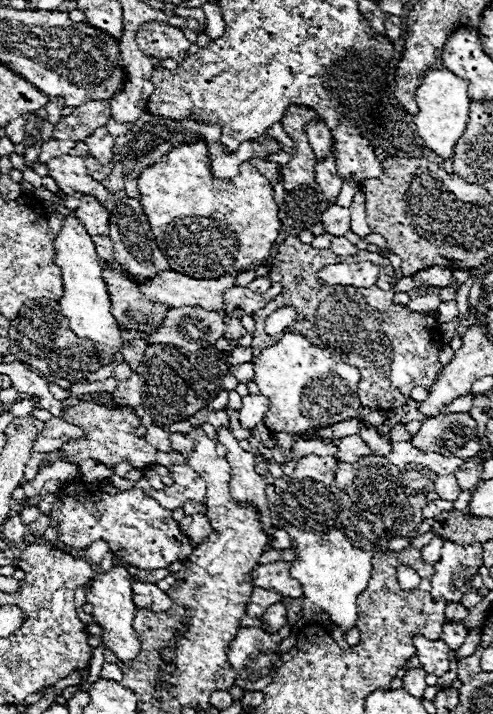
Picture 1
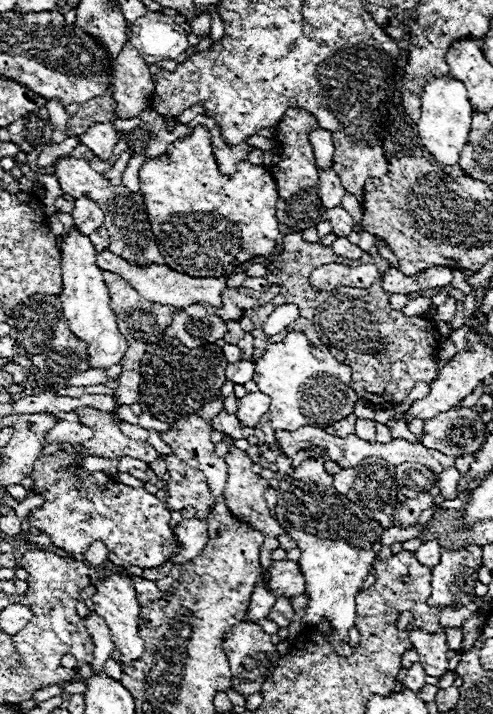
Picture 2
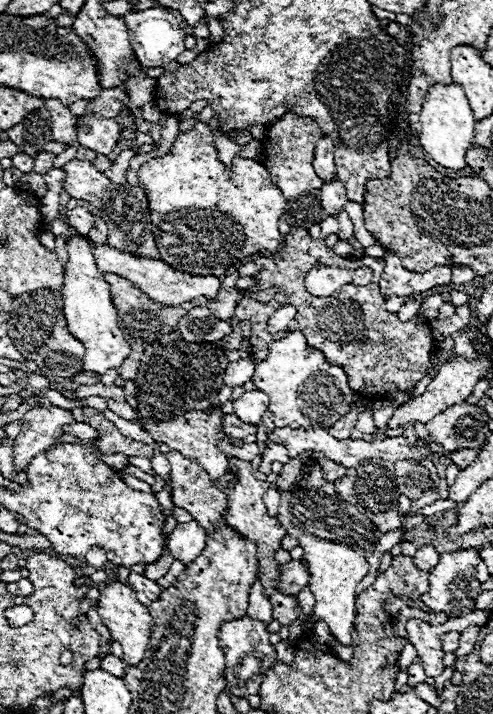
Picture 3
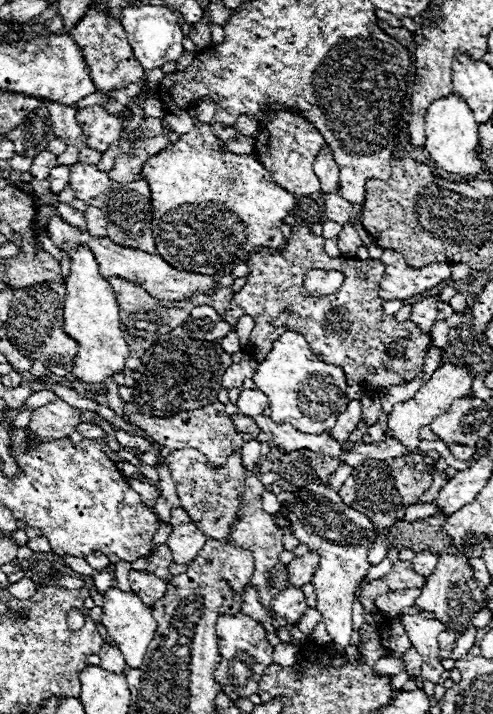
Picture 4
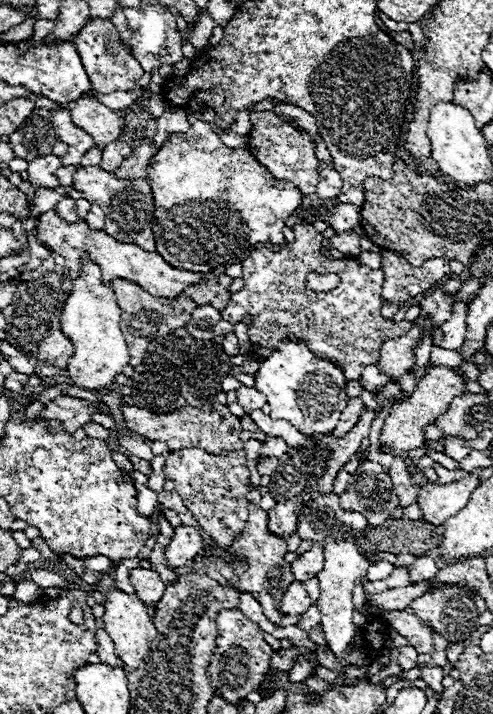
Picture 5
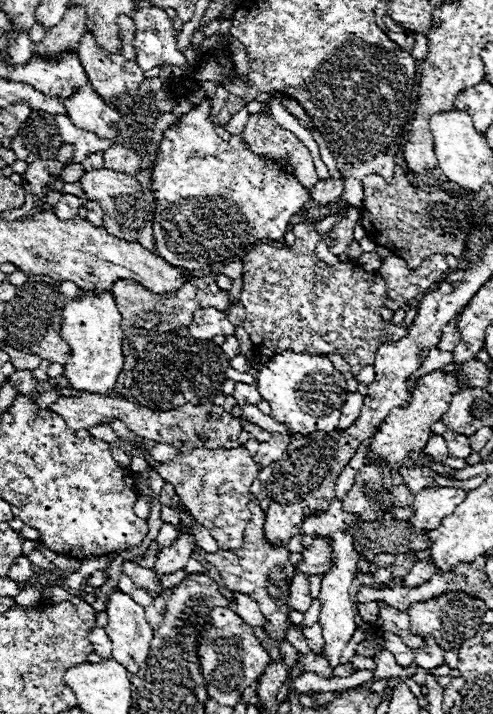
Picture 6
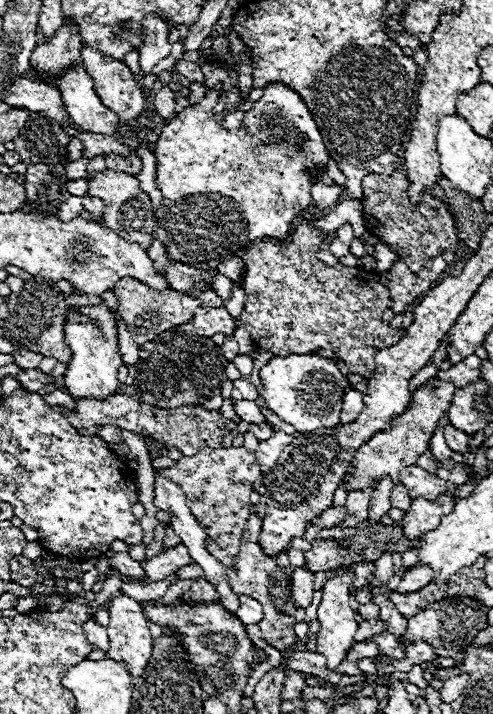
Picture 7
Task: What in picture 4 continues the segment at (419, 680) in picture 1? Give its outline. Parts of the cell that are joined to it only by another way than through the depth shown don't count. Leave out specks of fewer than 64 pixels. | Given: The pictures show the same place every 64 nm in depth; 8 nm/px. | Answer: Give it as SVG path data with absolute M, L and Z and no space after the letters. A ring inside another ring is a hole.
M408 648L406 652L404 652L404 656L402 656L402 660L404 660L404 666L406 666L406 672L410 674L410 676L416 676L416 674L420 674L420 664L422 664L422 656L414 650L414 648Z

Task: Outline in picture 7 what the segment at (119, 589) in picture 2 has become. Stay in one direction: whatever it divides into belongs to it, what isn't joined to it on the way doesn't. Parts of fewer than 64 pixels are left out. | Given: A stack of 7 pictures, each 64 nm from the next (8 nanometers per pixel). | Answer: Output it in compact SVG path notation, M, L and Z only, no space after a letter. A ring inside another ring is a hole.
M124 594L110 600L108 612L110 612L110 624L106 626L108 638L110 638L108 658L124 662L130 676L140 678L142 670L148 666L148 660L152 656L152 636L148 630L148 620L144 620L144 612L142 612L140 604L136 600L132 600L130 596L124 596Z

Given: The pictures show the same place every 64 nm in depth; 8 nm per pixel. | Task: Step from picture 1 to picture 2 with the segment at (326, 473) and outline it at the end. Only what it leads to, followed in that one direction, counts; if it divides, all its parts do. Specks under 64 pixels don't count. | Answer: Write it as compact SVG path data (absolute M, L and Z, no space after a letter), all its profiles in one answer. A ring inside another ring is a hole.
M322 458L304 460L288 480L280 482L276 520L302 550L298 566L306 580L306 594L310 596L304 624L324 618L340 640L348 642L348 630L356 620L356 592L360 592L376 558L374 550L364 548L378 548L384 528L368 518L354 502L336 492Z

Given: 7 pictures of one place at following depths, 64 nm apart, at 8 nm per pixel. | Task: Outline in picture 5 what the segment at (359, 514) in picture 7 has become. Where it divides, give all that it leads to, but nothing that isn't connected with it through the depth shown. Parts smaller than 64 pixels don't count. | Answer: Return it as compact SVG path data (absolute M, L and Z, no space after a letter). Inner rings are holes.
M364 460L352 474L340 504L344 510L360 512L372 526L380 526L398 508L398 498L388 472L378 462Z

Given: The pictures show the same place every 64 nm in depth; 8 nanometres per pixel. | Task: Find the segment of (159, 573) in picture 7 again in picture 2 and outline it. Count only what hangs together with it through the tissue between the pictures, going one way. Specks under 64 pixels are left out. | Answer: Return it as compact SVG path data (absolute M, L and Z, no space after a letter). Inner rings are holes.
M198 518L182 520L174 528L174 532L176 532L176 540L180 540L180 552L172 558L176 564L184 564L184 562L200 556L200 552L204 550L206 542L208 542L206 522L198 520Z

